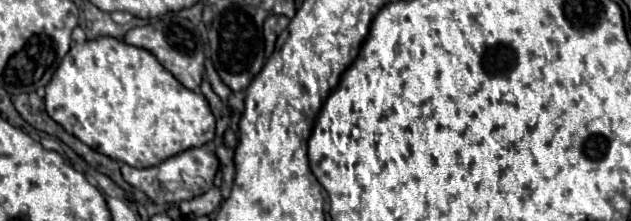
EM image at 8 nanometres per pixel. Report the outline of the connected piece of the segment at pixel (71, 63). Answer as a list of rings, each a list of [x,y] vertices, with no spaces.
[[[98,37],[84,43],[72,43],[46,87],[46,111],[68,133],[92,149],[132,167],[154,167],[162,161],[214,139],[216,121],[202,93],[186,89],[166,71],[146,49],[128,45],[112,37]]]

